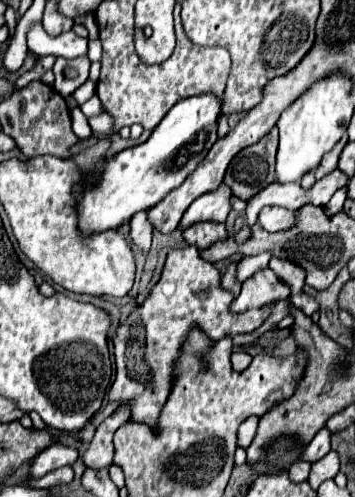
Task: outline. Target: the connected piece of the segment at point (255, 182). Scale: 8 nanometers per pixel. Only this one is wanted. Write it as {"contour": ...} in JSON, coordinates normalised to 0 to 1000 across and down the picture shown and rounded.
{"contour":[[[761,262],[732,286],[687,298],[642,334],[631,366],[676,402],[704,402],[727,382],[777,366],[772,322],[783,294],[783,262]]]}

